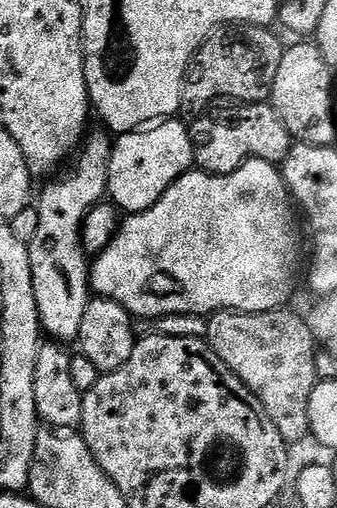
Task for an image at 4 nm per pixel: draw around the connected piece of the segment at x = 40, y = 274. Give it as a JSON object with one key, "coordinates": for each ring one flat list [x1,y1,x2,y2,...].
{"coordinates":[[87,135,77,153,78,161,77,156,73,161,75,164,70,176,59,175,54,178,59,180,51,179,46,182,51,184,44,185,42,193,36,196,40,227,28,247,38,322,41,331,45,335,47,332,51,341,66,346,77,341,80,321,84,319,84,310,88,310,92,299,90,264,82,248,82,223,86,215,108,196,106,183,112,140,109,135,106,136]]}

